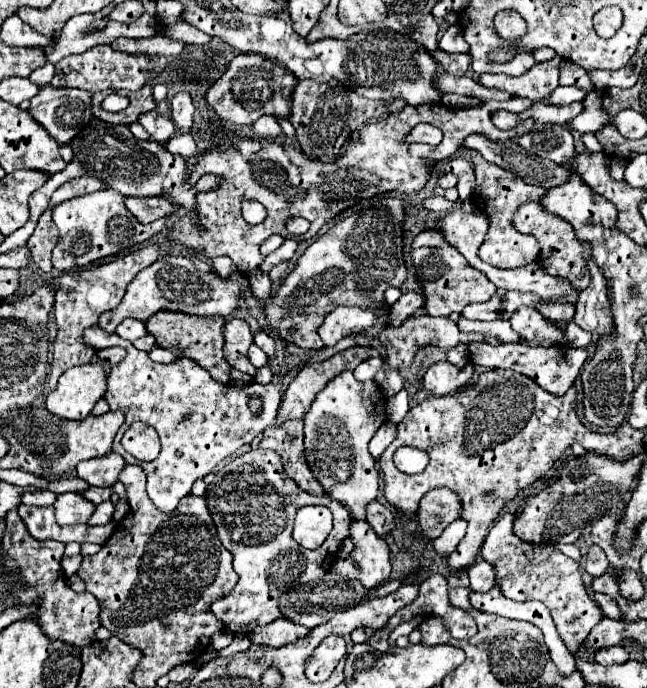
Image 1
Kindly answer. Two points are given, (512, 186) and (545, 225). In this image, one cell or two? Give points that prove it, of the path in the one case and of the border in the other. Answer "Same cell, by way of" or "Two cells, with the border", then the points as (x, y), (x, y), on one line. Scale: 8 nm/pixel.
Two cells, with the border (537, 261), (539, 254), (538, 241), (532, 235), (523, 235), (521, 232), (516, 232), (513, 229), (512, 220), (516, 210), (522, 204), (539, 202)

